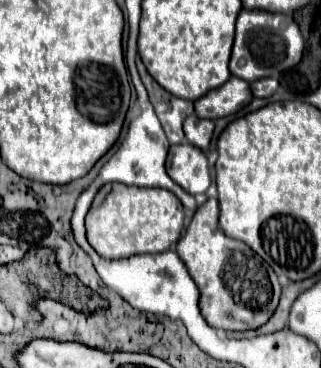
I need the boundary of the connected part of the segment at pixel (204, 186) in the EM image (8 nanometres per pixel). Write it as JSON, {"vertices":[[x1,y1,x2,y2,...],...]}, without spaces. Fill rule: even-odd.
{"vertices":[[188,142,170,146,166,168,170,178,192,196,204,194,212,182,206,154]]}

